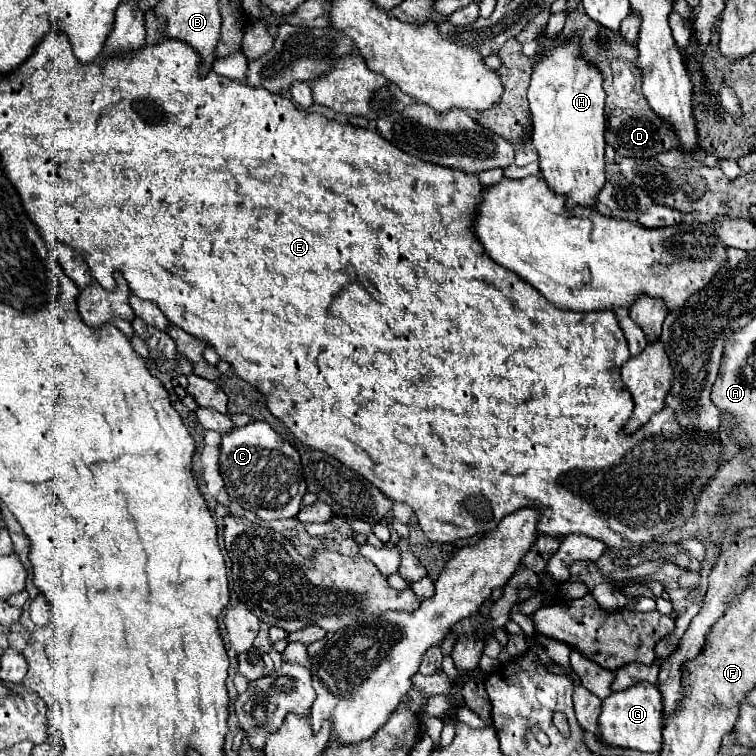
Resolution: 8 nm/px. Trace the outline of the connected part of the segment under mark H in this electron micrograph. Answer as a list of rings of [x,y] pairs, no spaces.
[[[544,41],[542,43],[542,51],[540,51],[542,59],[534,65],[534,71],[532,71],[532,81],[530,81],[530,87],[528,87],[528,101],[530,101],[530,113],[532,113],[532,143],[540,155],[540,171],[544,175],[544,181],[548,183],[548,187],[556,193],[556,195],[562,195],[566,199],[566,205],[568,209],[574,209],[576,205],[580,207],[592,207],[598,203],[598,193],[600,189],[604,187],[604,181],[606,181],[606,171],[604,171],[604,131],[606,131],[606,117],[604,117],[604,89],[602,89],[602,75],[596,71],[594,65],[582,61],[580,57],[580,47],[576,41],[568,41],[564,45],[556,45],[554,41]]]

